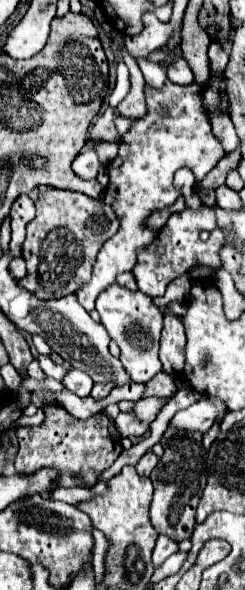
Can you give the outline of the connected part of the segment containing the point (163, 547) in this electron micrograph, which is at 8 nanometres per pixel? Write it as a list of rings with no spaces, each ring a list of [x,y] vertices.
[[[160,535],[156,541],[156,547],[154,547],[154,553],[152,553],[152,565],[160,567],[172,553],[176,553],[176,549],[178,549],[176,541]]]

